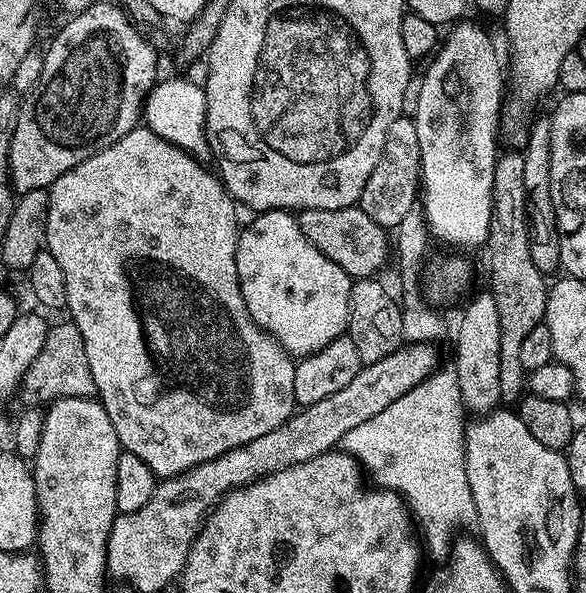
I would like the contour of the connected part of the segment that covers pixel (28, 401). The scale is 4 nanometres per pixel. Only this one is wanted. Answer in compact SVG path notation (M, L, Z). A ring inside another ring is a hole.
M71 321L53 323L47 333L47 341L43 341L43 349L39 349L39 357L31 361L31 369L21 378L19 399L25 405L48 405L54 399L67 397L90 398L95 392L95 381L91 377L91 369L87 365L87 357L83 349L83 336Z

